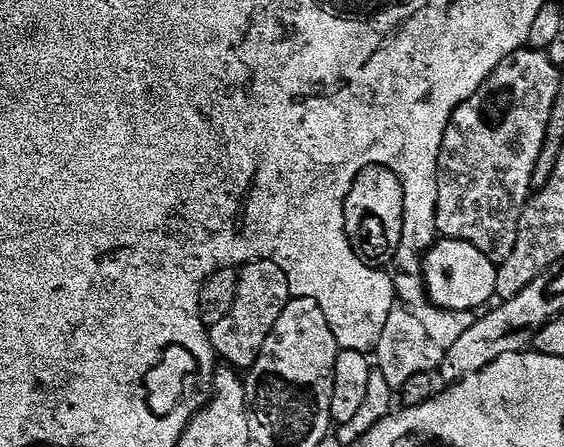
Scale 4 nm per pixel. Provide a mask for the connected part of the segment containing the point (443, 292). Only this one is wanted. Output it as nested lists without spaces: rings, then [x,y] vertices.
[[[447,239],[437,240],[423,257],[427,300],[452,311],[483,310],[489,304],[487,301],[496,297],[497,268],[497,262],[491,261],[485,253],[478,251],[478,247],[470,243]]]

